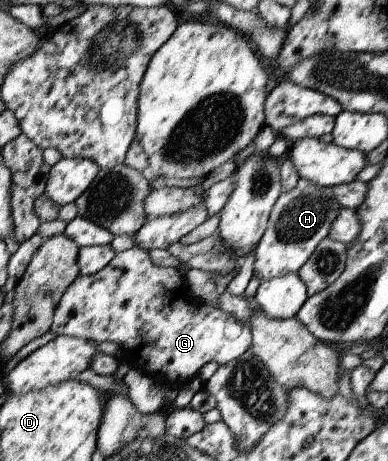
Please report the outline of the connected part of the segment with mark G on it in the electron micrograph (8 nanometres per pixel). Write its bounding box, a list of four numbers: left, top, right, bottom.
[51,248,251,385]

